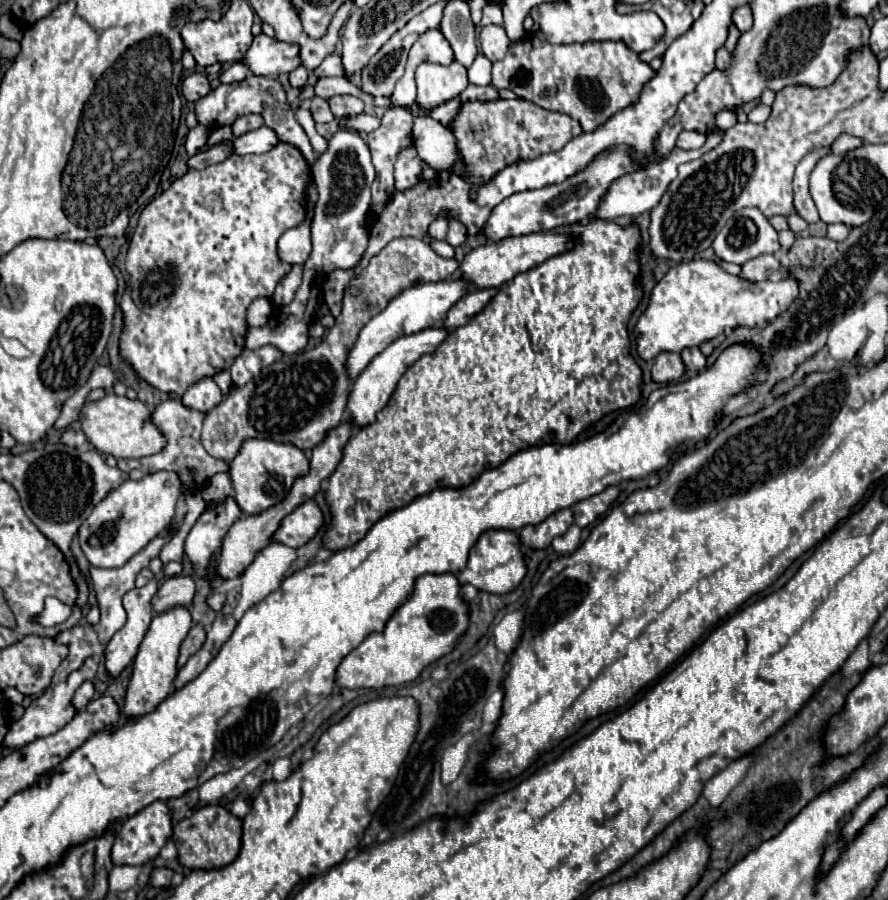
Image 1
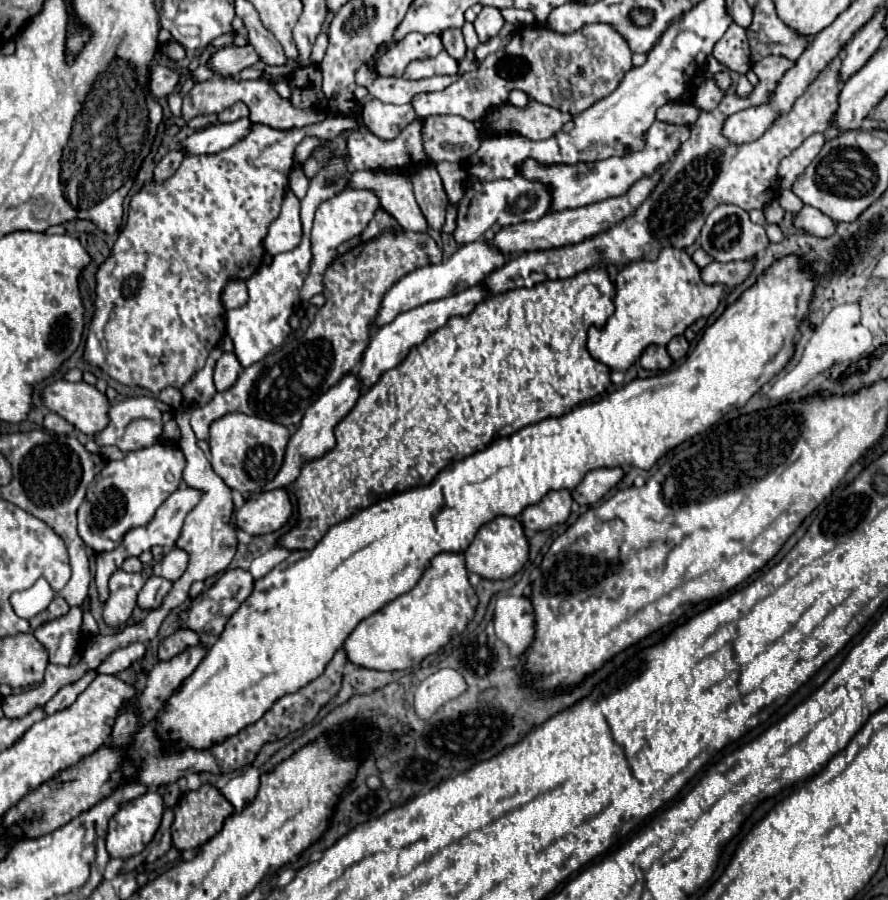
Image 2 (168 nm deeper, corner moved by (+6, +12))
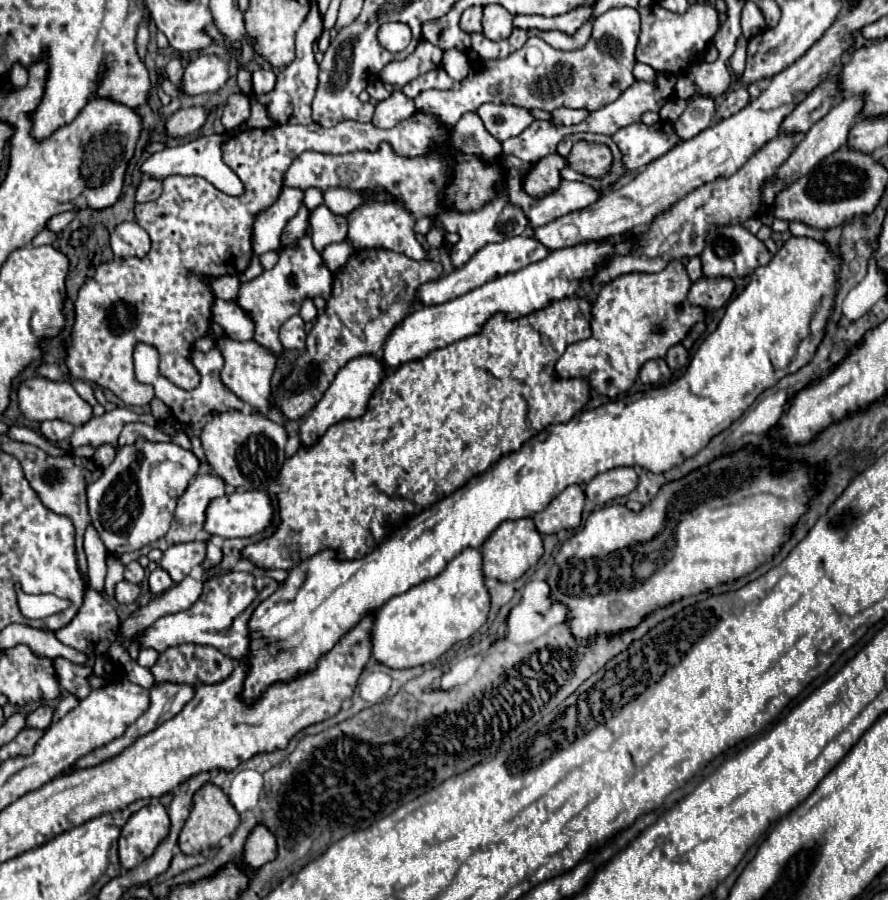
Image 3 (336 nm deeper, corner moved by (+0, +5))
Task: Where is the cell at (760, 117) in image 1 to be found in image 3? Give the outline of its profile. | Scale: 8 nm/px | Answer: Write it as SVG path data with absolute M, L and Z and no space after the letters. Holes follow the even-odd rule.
M740 37L738 39L738 47L736 47L734 55L730 57L730 67L740 77L740 73L744 73L744 65L746 65L746 39Z

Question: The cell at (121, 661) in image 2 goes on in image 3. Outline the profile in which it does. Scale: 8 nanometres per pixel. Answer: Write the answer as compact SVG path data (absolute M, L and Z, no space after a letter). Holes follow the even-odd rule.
M140 649L140 655L138 655L138 665L142 667L152 667L158 659L158 651L154 649Z

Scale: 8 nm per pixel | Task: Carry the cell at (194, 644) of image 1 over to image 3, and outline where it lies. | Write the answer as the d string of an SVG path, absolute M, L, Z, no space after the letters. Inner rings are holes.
M176 645L160 653L152 667L158 683L220 683L234 671L234 661L208 645Z

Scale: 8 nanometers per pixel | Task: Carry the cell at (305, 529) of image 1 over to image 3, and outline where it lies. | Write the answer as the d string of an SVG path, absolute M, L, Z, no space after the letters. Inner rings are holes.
M234 491L232 495L224 495L214 499L206 511L204 531L210 535L218 535L222 539L230 537L252 537L262 533L274 519L274 507L270 495L264 491Z

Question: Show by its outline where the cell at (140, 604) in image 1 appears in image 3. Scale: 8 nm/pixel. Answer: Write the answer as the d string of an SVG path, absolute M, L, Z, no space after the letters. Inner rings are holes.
M120 581L116 585L116 601L118 603L134 603L140 595L140 585L132 585L130 581Z

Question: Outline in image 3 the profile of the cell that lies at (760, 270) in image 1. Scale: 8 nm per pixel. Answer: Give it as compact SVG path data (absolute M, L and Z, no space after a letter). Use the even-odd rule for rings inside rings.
M700 277L692 285L688 299L692 305L700 305L706 311L712 311L712 309L720 309L722 305L726 305L734 289L736 289L736 283L730 277L712 277L712 279Z

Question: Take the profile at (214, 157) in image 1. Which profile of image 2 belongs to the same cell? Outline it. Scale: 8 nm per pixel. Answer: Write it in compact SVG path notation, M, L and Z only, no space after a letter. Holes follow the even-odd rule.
M170 150L154 168L154 182L164 182L168 180L174 170L178 168L178 164L182 162L182 154L178 154L178 150Z

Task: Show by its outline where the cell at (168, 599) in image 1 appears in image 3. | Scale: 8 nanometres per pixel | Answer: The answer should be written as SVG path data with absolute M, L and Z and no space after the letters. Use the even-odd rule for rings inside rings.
M190 541L172 545L164 551L164 557L160 561L160 567L172 577L174 583L180 583L188 573L202 563L206 555L206 543L204 541Z

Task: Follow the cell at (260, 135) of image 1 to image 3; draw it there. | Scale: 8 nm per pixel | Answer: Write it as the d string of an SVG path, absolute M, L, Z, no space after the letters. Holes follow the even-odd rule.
M208 135L208 137L198 137L190 143L184 145L176 145L176 147L168 147L160 153L154 153L148 161L142 163L142 171L150 177L156 179L164 179L168 175L198 175L204 177L206 181L210 181L214 187L218 187L220 191L228 193L228 195L242 195L244 193L244 185L240 183L238 175L232 173L230 167L226 167L222 163L222 145L228 139L228 135Z

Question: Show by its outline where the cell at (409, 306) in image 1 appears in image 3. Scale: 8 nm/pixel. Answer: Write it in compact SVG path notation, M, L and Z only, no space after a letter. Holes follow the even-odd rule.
M512 237L512 239L504 239L500 243L490 243L486 247L482 247L478 253L474 253L474 257L462 265L460 269L454 269L450 275L444 275L440 279L434 279L434 281L428 281L424 285L418 287L416 291L416 297L414 297L414 305L440 305L440 303L446 303L446 301L452 301L476 287L482 287L484 283L492 281L492 279L498 279L506 273L514 273L514 271L520 271L540 259L544 259L548 255L548 249L536 241L534 237Z

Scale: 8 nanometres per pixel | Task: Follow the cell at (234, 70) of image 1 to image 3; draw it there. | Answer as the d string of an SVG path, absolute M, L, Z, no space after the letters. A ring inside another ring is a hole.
M170 59L170 63L166 65L166 75L174 85L182 85L182 75L184 75L184 67L180 63L180 59Z

